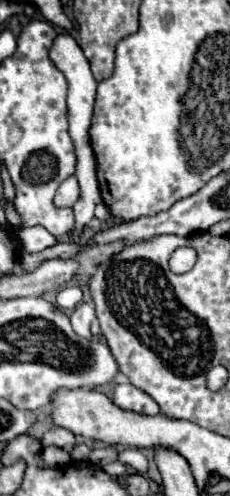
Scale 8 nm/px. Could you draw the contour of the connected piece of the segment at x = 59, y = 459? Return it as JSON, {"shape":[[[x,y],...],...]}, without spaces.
{"shape":[[[46,446],[44,448],[44,466],[64,466],[70,460],[72,458],[64,448],[58,448],[58,446]]]}

